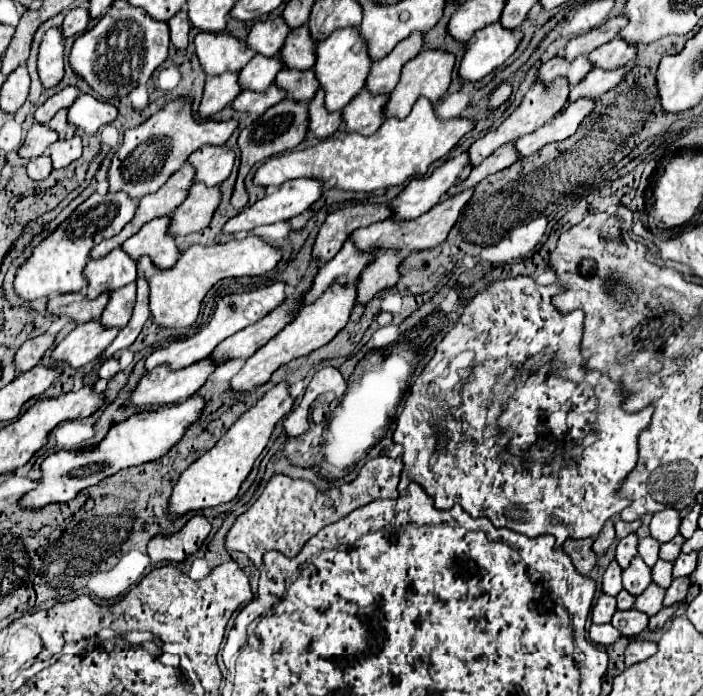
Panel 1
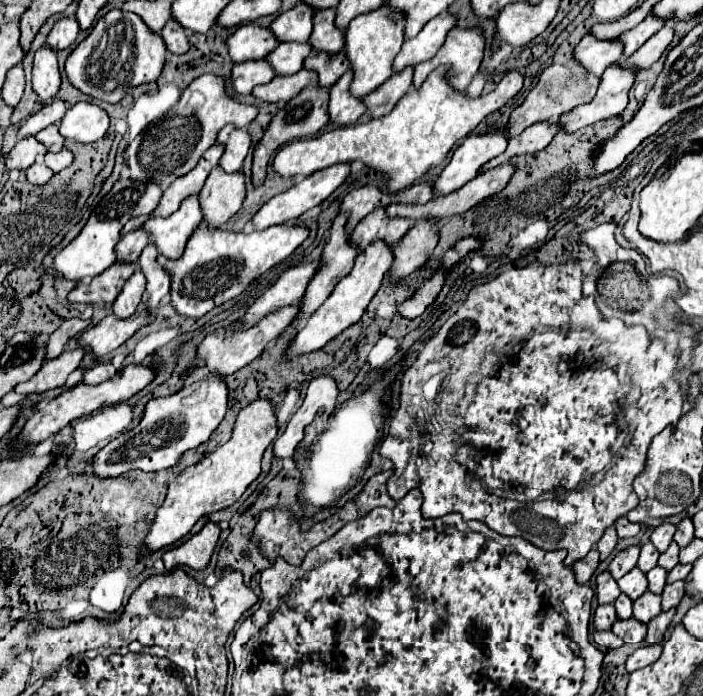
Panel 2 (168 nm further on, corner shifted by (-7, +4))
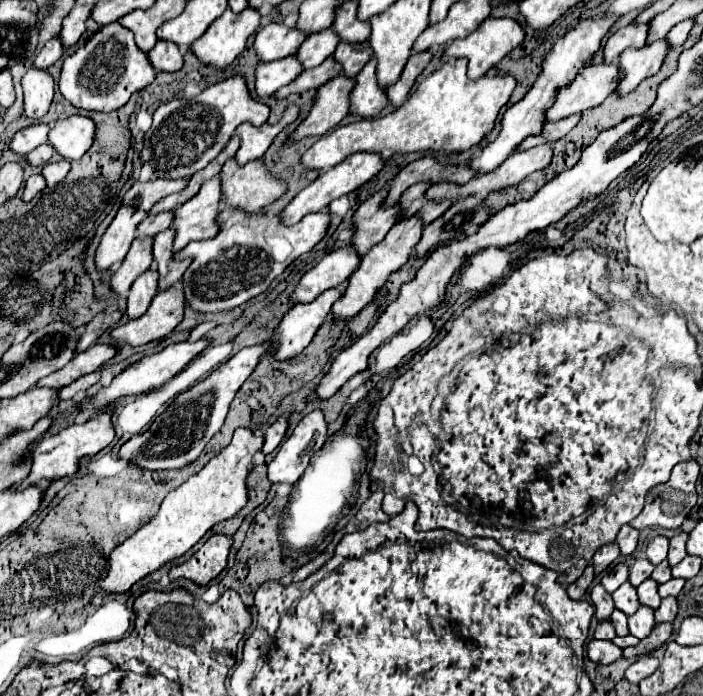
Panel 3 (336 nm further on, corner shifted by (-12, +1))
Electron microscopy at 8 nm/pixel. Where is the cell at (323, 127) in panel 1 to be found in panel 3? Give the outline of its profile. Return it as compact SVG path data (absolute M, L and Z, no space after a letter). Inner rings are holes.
M370 59L356 75L356 83L350 93L350 113L358 117L376 117L386 105L384 89L376 87L376 63Z

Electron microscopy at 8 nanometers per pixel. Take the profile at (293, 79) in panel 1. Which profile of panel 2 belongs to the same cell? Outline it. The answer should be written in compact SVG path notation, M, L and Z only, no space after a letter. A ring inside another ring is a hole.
M343 50L335 56L327 56L327 52L317 52L305 60L305 68L319 72L319 86L331 88L331 84L335 84L335 80L339 80L339 76L347 72L347 56L343 56Z

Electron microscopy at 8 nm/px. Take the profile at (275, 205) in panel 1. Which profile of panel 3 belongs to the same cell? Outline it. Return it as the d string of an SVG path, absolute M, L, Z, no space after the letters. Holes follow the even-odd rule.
M352 155L352 159L346 159L344 163L340 163L340 167L332 167L332 171L324 171L316 181L312 181L308 187L304 187L290 203L288 207L284 207L282 211L282 223L286 225L294 225L298 223L304 215L308 213L318 213L322 209L326 209L334 199L348 195L350 191L362 187L366 181L370 181L378 171L382 169L382 159L380 155Z

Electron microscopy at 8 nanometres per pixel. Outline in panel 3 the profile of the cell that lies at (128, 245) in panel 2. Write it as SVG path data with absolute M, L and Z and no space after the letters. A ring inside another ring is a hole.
M168 211L166 215L148 215L140 225L138 225L138 235L146 235L146 237L154 237L160 231L168 229L172 225L172 211Z

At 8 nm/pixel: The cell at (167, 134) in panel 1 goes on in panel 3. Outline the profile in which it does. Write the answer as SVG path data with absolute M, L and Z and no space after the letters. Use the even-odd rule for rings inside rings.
M240 75L208 85L200 95L192 99L172 99L162 103L154 111L154 123L144 135L144 149L140 153L142 163L150 163L162 179L190 179L196 171L204 169L224 149L234 129L248 121L254 127L266 123L270 107L254 101L246 89L246 81Z

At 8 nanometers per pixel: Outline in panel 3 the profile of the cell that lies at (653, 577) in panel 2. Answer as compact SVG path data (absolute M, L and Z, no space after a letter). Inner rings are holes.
M646 579L644 583L638 585L638 599L642 605L648 605L648 607L654 607L658 609L660 607L660 595L658 595L658 583L654 579Z

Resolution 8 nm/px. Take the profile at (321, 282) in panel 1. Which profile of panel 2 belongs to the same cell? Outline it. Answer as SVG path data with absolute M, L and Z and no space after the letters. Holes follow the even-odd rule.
M375 208L367 218L363 218L351 234L351 240L359 244L359 250L365 250L375 240L387 240L387 244L399 242L411 228L411 220L395 218L391 220L385 208Z

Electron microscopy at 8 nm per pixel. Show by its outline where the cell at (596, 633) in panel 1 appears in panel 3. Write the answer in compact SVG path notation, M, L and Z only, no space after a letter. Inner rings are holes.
M592 639L588 643L588 657L594 661L594 663L614 663L616 659L622 657L622 649L616 647L612 641L598 641L598 639Z

